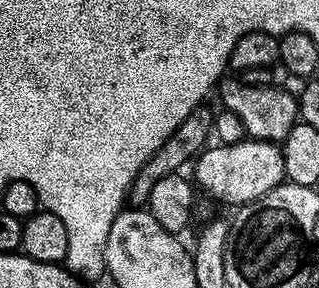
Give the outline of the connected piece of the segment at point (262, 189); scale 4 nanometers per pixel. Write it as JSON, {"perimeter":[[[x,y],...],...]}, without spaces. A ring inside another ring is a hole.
{"perimeter":[[[245,137],[236,144],[207,146],[198,156],[192,170],[194,170],[193,182],[201,190],[203,187],[204,190],[211,191],[222,203],[241,205],[264,197],[264,193],[268,193],[283,182],[284,157],[278,143]]]}

